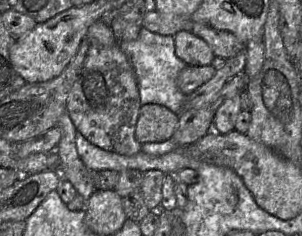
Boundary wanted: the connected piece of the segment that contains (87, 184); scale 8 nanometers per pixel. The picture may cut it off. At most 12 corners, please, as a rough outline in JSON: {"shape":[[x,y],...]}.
{"shape":[[67,111],[59,119],[55,149],[59,173],[87,202],[92,172],[78,155],[76,128]]}

